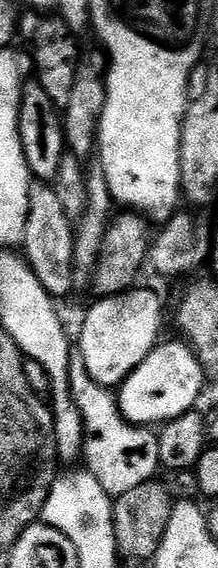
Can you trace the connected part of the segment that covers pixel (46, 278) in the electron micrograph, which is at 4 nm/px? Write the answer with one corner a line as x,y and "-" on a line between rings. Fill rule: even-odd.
33,183
29,187
29,209
25,215
25,240
23,253
30,267
33,268
35,279
49,292
50,297
61,299
69,289
69,276
75,273
73,263
73,237
75,225
67,219
52,184

